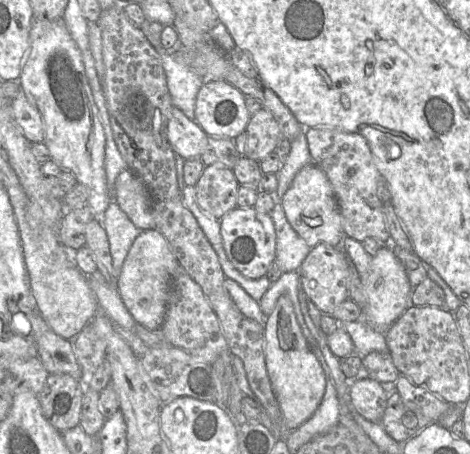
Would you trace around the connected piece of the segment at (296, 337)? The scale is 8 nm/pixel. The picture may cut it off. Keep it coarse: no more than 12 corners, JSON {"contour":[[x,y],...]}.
{"contour":[[290,298],[264,327],[267,373],[295,430],[318,408],[324,370]]}

